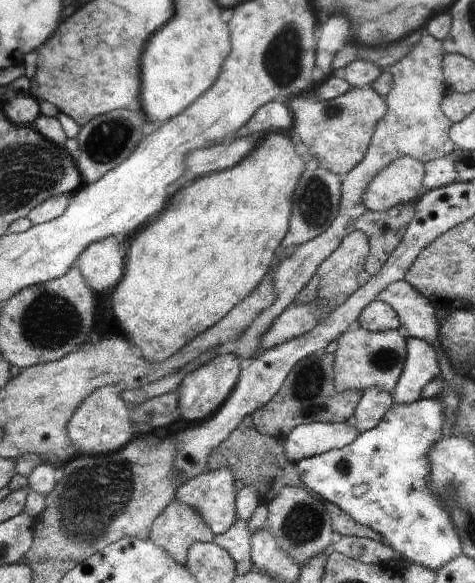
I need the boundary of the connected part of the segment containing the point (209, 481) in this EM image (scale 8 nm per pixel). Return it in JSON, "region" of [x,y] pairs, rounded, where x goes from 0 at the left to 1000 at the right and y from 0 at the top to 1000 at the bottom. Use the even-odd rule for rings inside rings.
{"region":[[[482,803],[440,806],[377,835],[366,858],[381,858],[381,864],[394,864],[411,878],[419,878],[419,885],[427,885],[427,895],[453,918],[469,916],[501,892],[495,882],[495,828],[493,811]]]}

